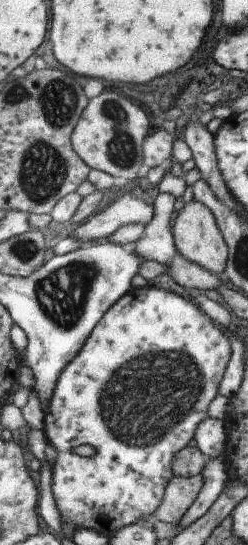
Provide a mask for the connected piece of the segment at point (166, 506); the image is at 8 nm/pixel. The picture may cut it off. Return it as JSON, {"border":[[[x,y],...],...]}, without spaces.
{"border":[[[202,475],[192,477],[173,477],[168,479],[162,499],[152,513],[152,519],[158,522],[177,523],[190,508],[202,488]]]}

